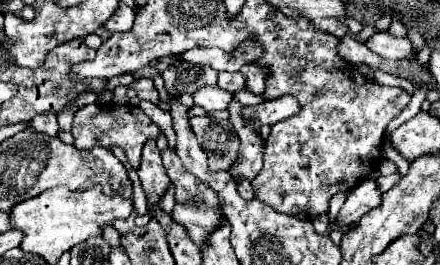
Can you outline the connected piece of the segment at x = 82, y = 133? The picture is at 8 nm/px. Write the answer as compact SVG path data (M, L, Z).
M110 103L110 105L86 105L82 109L76 111L74 115L74 125L72 125L72 135L74 135L74 147L76 149L92 149L96 145L100 147L120 147L126 153L128 163L132 165L132 169L140 167L140 153L142 147L148 139L156 139L160 133L160 127L156 123L150 121L150 117L134 105L118 105L118 103Z

